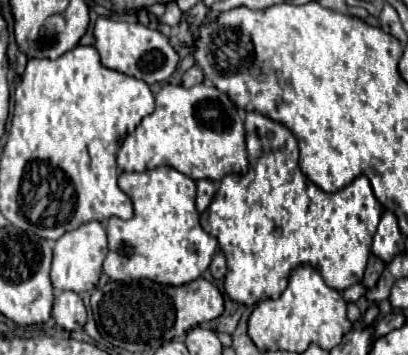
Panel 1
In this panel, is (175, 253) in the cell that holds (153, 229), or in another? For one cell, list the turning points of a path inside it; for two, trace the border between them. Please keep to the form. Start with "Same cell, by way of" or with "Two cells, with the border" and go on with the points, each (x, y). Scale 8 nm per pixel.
Same cell, by way of (156, 247)

